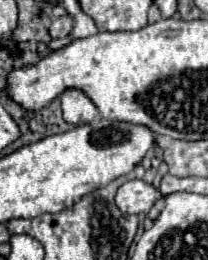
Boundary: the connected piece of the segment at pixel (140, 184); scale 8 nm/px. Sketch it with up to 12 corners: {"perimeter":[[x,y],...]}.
{"perimeter":[[142,179],[116,193],[122,213],[148,213],[162,193]]}

